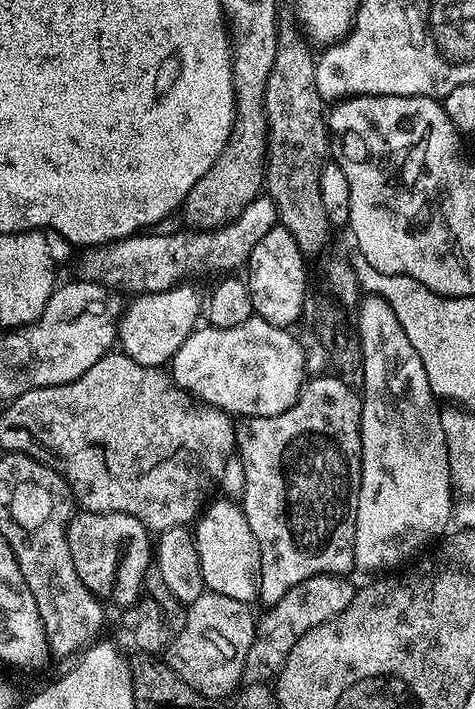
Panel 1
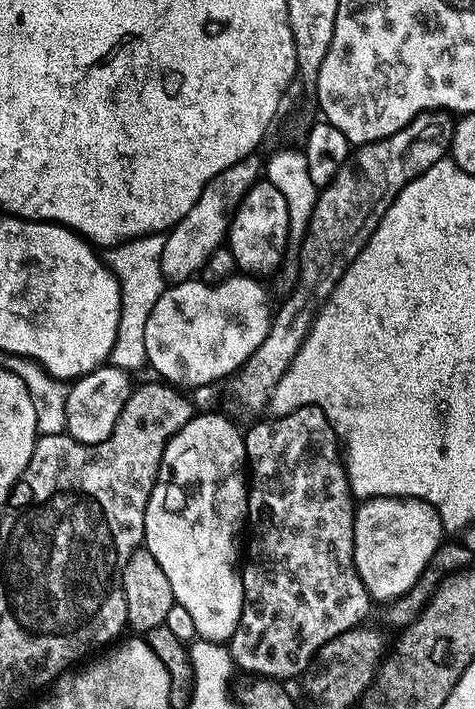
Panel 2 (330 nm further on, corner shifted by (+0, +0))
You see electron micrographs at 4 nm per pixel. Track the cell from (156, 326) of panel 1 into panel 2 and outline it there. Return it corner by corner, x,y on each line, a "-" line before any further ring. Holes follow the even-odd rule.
233,274
220,284
205,284
203,280
193,278
165,287
158,302
154,302
154,310
150,310
150,318
146,318
146,342
142,346
143,355
148,355
153,370
160,375
157,377
173,386
188,389
212,384
223,376
231,377
239,372
241,366
256,353
258,346
262,346
272,324
270,308
268,312
270,296
260,284
263,283
259,279
247,274

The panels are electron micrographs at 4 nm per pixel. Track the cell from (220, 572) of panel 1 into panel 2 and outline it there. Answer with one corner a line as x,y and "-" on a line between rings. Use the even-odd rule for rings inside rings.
208,412
205,416
200,414
193,415
190,422
186,422
186,426
182,426
182,430
178,430
178,434
174,434
168,439
168,445
166,450
160,456
160,473
156,476
156,485
152,488
152,493
148,499
148,505
146,506
146,518
144,519
144,539
142,541
143,547
147,548
150,554
154,554
154,559
157,560
158,566
162,566
163,572
166,574
166,578
170,582
170,590
172,591
172,598
175,603
180,604
183,609
191,615
191,621
194,622
194,630
197,637
201,640
213,640
216,644
224,644
231,640
233,634
238,630
240,625
240,619
242,618
242,606
244,605
244,577
242,575
242,536
240,540
240,531
245,531
246,521
248,518
248,490
250,487
249,481
246,479
246,461
248,455
246,454
246,446
244,445
244,432
241,429
236,429
230,421
224,416
219,416
216,412

